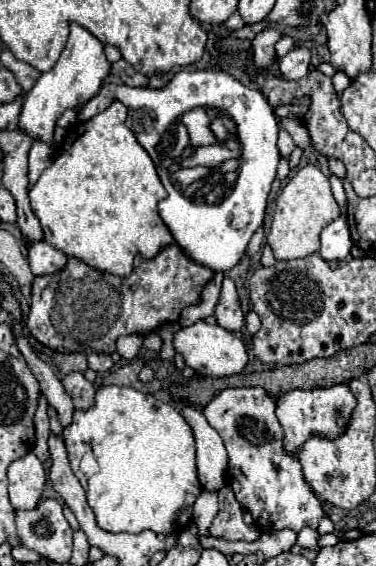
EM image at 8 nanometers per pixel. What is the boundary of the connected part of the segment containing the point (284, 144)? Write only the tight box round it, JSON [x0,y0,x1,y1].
[279,128,295,158]

